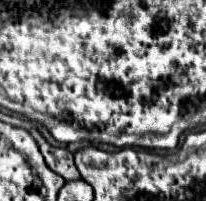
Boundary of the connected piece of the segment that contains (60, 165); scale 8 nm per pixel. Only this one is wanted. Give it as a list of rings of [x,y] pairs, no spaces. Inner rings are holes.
[[[33,126],[29,132],[33,134],[35,142],[37,142],[39,148],[41,148],[41,154],[43,154],[45,162],[49,164],[49,168],[51,168],[53,172],[57,172],[59,176],[63,176],[65,180],[77,180],[77,178],[81,178],[81,176],[79,176],[79,170],[77,170],[75,164],[73,164],[73,154],[71,154],[69,150],[49,146],[47,140],[35,130],[35,126]]]

